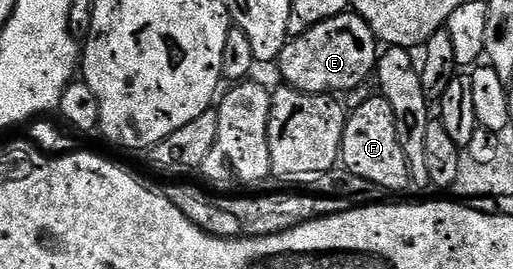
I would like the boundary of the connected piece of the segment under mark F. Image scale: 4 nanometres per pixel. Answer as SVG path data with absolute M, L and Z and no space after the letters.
M381 95L374 96L350 110L343 132L341 165L353 176L379 189L403 189L412 184L412 179L405 151L401 151L401 143L397 143L397 119L386 99Z

